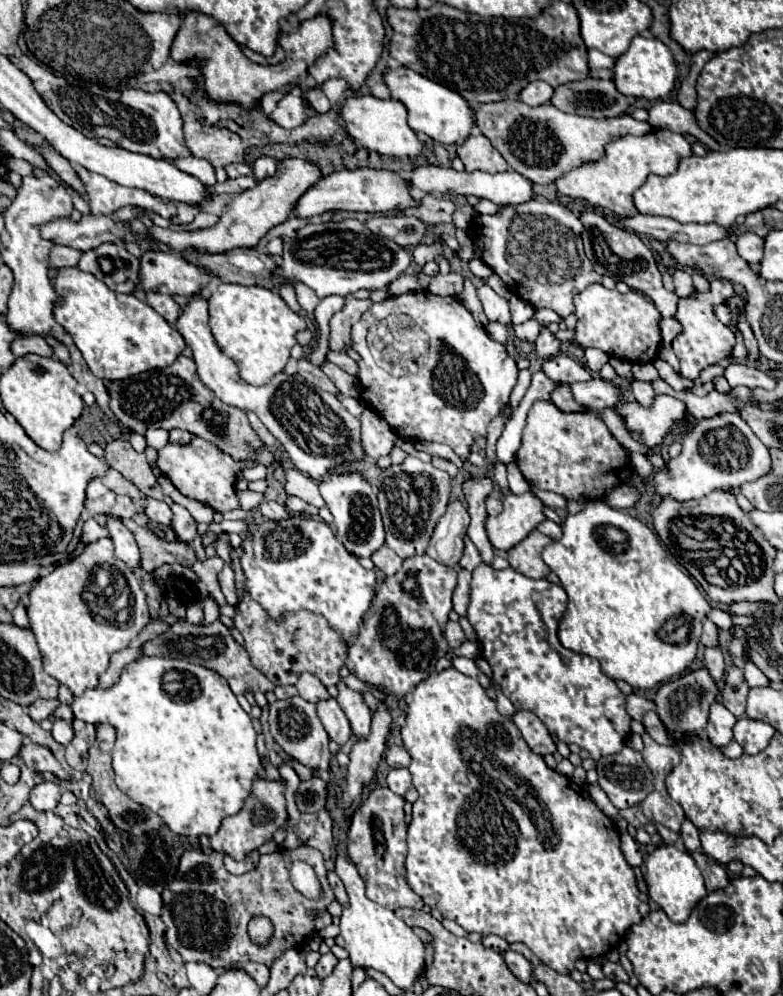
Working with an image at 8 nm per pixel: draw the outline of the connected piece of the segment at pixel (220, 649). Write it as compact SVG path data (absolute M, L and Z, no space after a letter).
M172 593L168 597L168 605L170 607L178 607L178 615L182 617L182 621L174 623L170 627L170 631L166 631L164 635L148 641L142 649L142 655L160 655L160 657L172 657L172 659L182 659L182 661L188 661L188 663L194 663L194 665L202 665L206 669L212 669L216 671L220 677L224 677L230 685L230 689L236 693L236 695L244 695L244 693L256 693L256 691L272 691L274 685L258 671L252 667L250 659L248 659L248 653L242 645L238 645L234 641L234 637L230 635L228 627L220 621L212 623L212 625L192 625L184 619L184 613L186 613L186 607L182 605L182 599L178 593Z

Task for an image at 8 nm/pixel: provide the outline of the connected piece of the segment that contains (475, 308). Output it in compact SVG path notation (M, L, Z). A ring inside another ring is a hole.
M466 279L466 283L464 283L464 291L462 291L462 295L460 295L460 301L462 301L462 305L464 305L482 325L488 325L488 319L484 317L480 299L478 299L478 295L476 295L476 287L472 285L470 279Z

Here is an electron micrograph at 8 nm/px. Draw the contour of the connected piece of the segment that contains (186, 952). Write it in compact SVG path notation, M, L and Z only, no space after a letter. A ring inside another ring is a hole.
M300 845L292 851L278 849L276 853L262 855L258 865L244 875L232 875L226 871L224 853L190 849L180 857L174 881L168 883L162 891L164 907L160 919L166 925L166 945L178 951L184 963L196 961L206 963L212 969L228 969L232 963L258 961L270 967L272 961L284 953L284 949L302 949L310 941L308 937L314 937L320 929L332 923L332 917L326 911L330 901L334 901L334 893L326 881L322 853L308 845ZM296 859L314 867L322 887L320 899L314 901L304 897L290 883L290 865ZM310 909L320 909L322 917L310 919ZM254 915L266 915L274 923L274 937L266 947L254 945L246 933L246 925Z

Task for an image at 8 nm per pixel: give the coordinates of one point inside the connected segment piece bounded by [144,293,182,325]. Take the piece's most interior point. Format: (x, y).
(164, 304)

